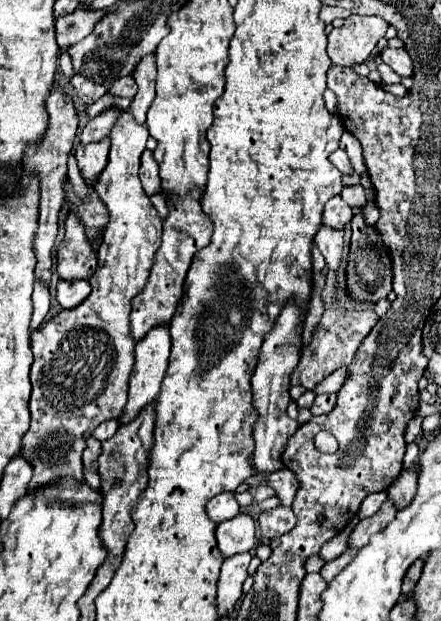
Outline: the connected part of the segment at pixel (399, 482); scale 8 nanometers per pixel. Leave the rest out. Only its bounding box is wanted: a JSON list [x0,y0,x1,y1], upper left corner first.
[388,468,418,510]

